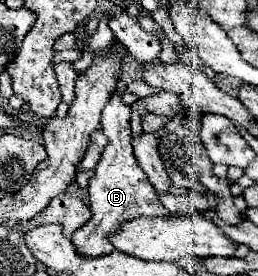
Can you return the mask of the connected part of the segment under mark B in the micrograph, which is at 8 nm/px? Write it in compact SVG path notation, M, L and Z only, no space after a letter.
M114 93L102 111L102 131L108 137L108 145L104 147L100 161L96 165L96 175L88 183L90 193L90 209L92 219L74 231L72 243L78 253L84 257L100 257L108 255L114 245L108 241L108 233L116 233L122 223L132 221L136 217L168 217L170 211L158 201L156 189L150 185L146 173L138 167L132 153L132 131L130 131L130 107L122 103L122 97Z

